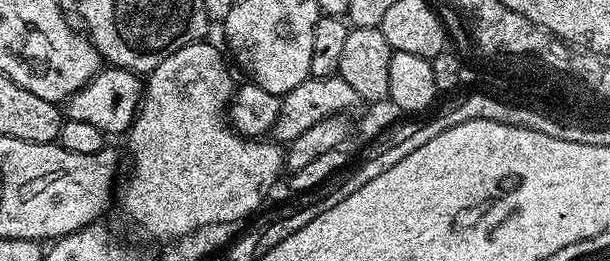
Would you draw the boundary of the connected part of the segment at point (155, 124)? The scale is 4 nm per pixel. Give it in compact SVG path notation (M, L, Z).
M201 40L186 44L186 48L178 48L174 56L166 56L166 60L147 75L140 111L126 131L132 167L128 170L124 191L123 186L119 191L118 206L120 202L125 216L140 226L148 238L177 240L204 225L237 224L267 200L272 185L286 170L286 150L281 143L249 140L237 134L226 121L225 99L216 98L212 102L212 82L227 80L230 62L220 46L221 51L210 43Z

